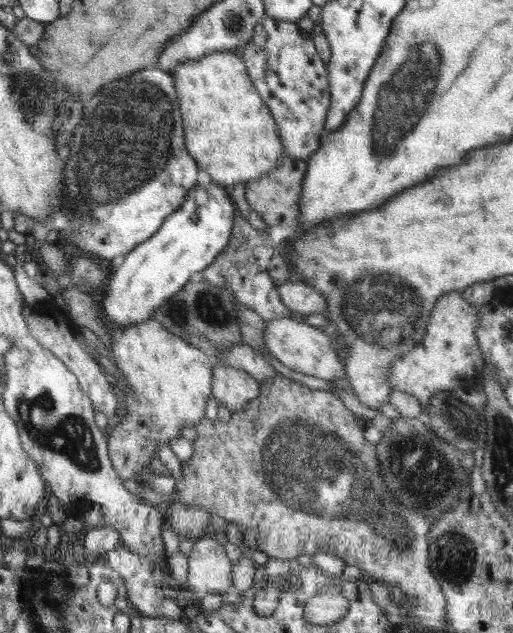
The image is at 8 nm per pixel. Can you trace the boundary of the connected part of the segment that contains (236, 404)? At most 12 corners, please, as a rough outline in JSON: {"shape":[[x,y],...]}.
{"shape":[[218,364],[212,396],[233,413],[259,395],[244,370]]}

